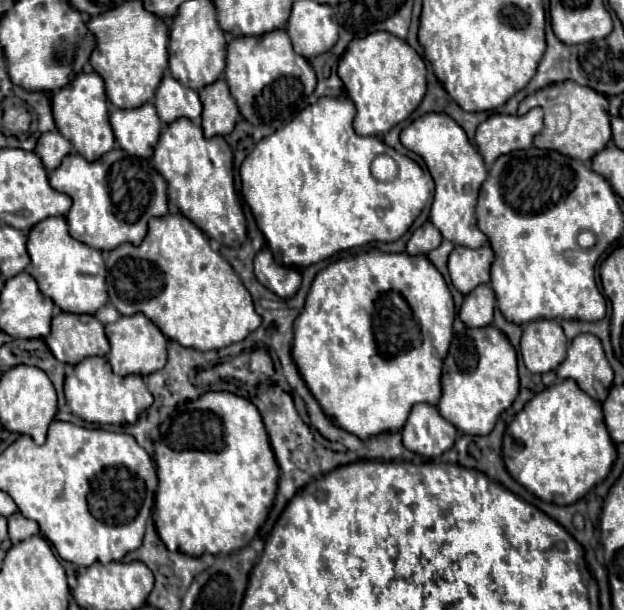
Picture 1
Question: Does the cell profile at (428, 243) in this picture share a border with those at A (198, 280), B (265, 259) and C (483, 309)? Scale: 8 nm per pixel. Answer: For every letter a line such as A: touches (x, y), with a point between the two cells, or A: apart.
A: apart
B: apart
C: apart

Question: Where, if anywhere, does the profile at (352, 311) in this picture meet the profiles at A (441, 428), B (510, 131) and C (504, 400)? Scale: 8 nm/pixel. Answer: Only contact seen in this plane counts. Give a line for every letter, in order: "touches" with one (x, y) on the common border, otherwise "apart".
A: touches (412, 408)
B: apart
C: touches (441, 370)

